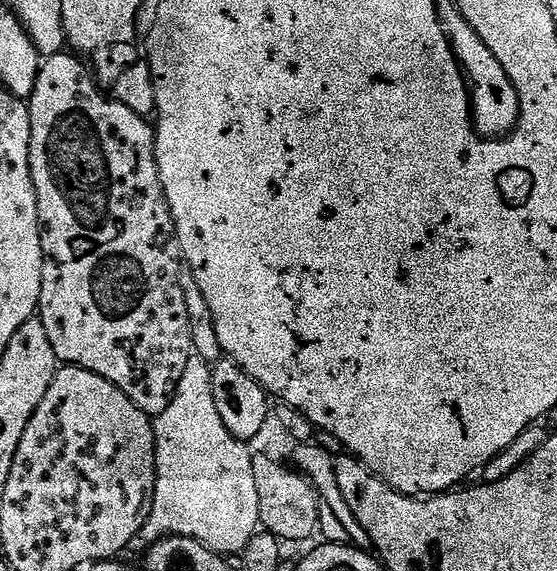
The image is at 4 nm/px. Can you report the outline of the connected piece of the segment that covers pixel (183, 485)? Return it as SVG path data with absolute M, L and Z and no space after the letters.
M194 354L179 378L179 386L167 406L153 420L157 439L157 485L153 505L141 528L142 545L154 544L164 536L187 536L206 544L212 552L244 553L247 542L257 535L261 524L259 489L256 486L254 453L250 445L240 440L223 422L213 389L213 369L210 361Z

